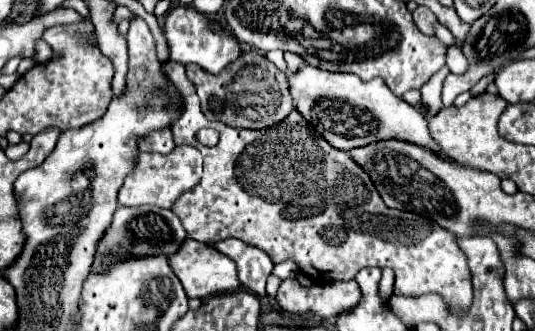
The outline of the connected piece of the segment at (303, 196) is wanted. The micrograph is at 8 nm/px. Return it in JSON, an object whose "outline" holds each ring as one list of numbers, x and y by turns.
{"outline":[[165,62,163,64,163,74,167,76,167,80,171,82,171,86,175,86,175,92,181,96,181,114,179,118,175,118,171,122,171,132,173,132,173,138,175,138,175,144,191,144,195,148,199,148,199,140,195,138,195,134,201,130,201,128,215,128,219,132,219,144,213,146,213,148,207,148,203,146,201,154,205,158,205,164,203,164,203,178,199,180,199,184,195,184,191,190,187,190,185,194,181,194,177,200,175,200,175,206,171,206,171,210,181,218,189,238,193,240,199,240,199,242,217,242,217,240,223,240,223,238,239,238,251,246,257,246,261,248,263,252,269,254,269,258,279,264,283,260,295,260,301,268,303,274,307,274,315,284,331,284,331,282,337,282,337,280,353,280,355,274,363,268,363,266,389,266,395,270,395,296,419,296,419,294,427,294,427,292,439,292,447,304,453,308,453,310,467,310,467,306,471,304,471,272,469,272,469,266,467,266,467,256,463,254,463,250,459,248,457,244,457,236,449,230,445,230,443,226,439,226,435,220,429,220,425,216,419,216,419,214,413,214,413,212,401,212,401,210,393,210,389,206,385,206,385,202,381,200,379,192,373,190,373,182,371,178,367,176,367,172,351,158,349,152,343,152,343,150,337,150,333,148,321,134,313,132,309,126,307,126,307,120,293,108,291,114,277,122,275,126,271,128,265,128,265,130,239,130,239,128,231,128,223,122,211,122,207,120,205,115,201,111,200,99,197,95,195,86,189,82,189,78,185,76,185,66,179,64,179,62]]}

